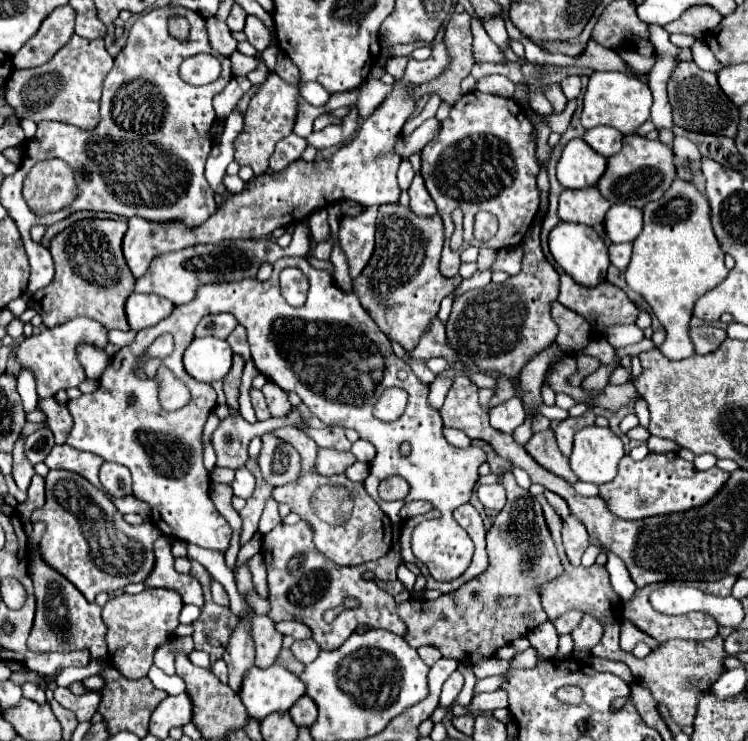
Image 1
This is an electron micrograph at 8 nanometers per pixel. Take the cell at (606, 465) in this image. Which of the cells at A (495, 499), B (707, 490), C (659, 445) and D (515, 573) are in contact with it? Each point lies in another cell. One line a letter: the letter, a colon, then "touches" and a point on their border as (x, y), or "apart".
A: apart
B: touches (616, 473)
C: apart
D: apart

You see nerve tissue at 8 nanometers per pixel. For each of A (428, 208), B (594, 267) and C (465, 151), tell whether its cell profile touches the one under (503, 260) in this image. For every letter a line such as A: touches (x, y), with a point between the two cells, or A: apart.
A: apart
B: apart
C: touches (508, 247)

